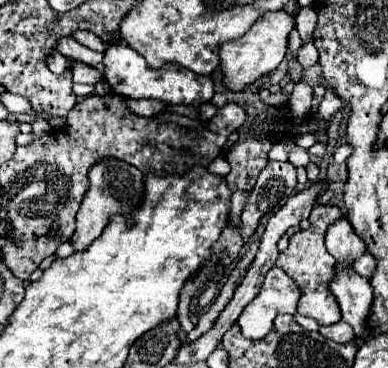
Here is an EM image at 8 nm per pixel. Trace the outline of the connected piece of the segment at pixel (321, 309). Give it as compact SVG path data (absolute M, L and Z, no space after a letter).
M315 206L315 210L309 216L311 226L307 230L295 232L289 238L289 248L285 252L281 252L277 262L275 262L303 290L297 312L317 320L317 324L321 324L321 326L329 326L329 324L335 324L335 322L341 320L341 310L339 310L337 298L329 290L335 258L325 250L325 242L323 242L327 226L331 222L335 222L335 218L339 218L339 214L343 214L343 212L339 208L335 208L335 206Z

